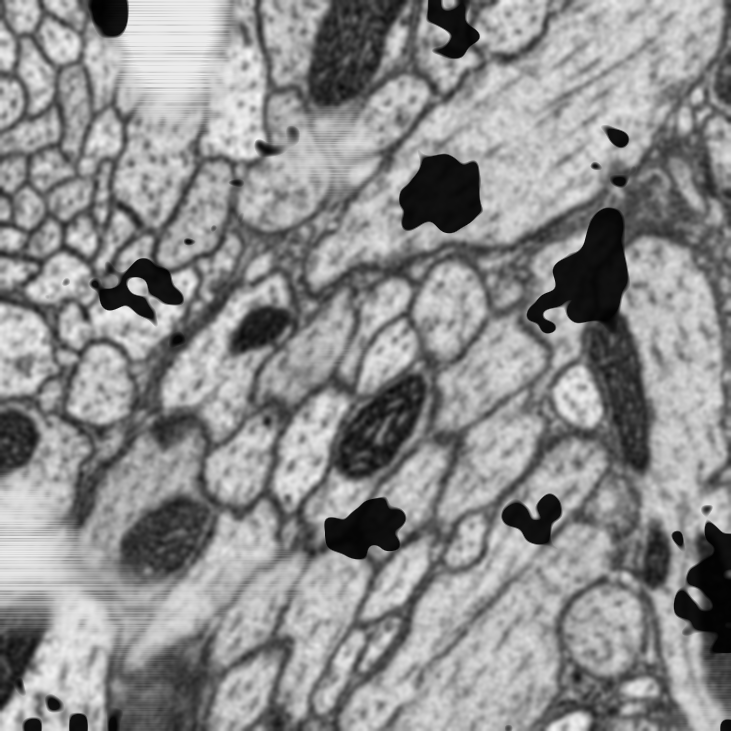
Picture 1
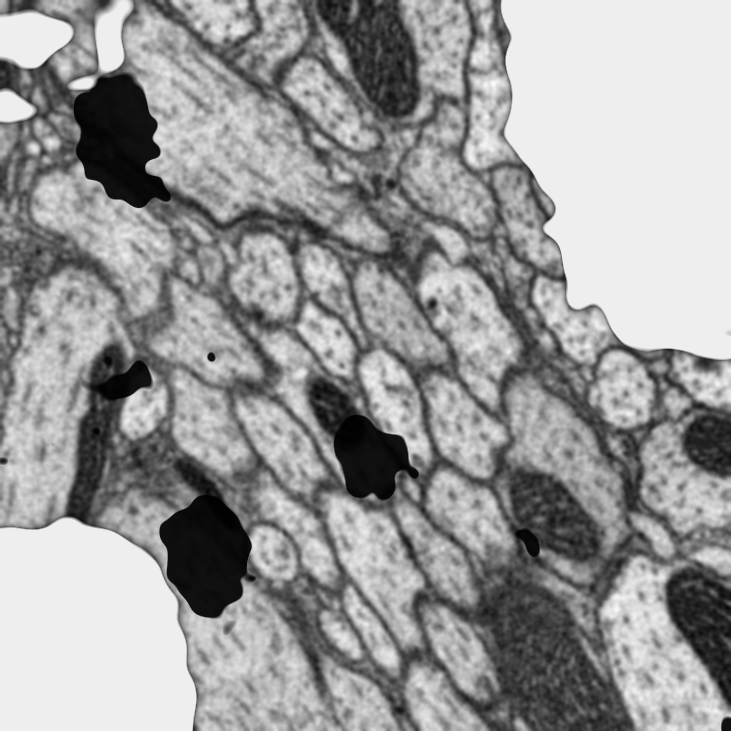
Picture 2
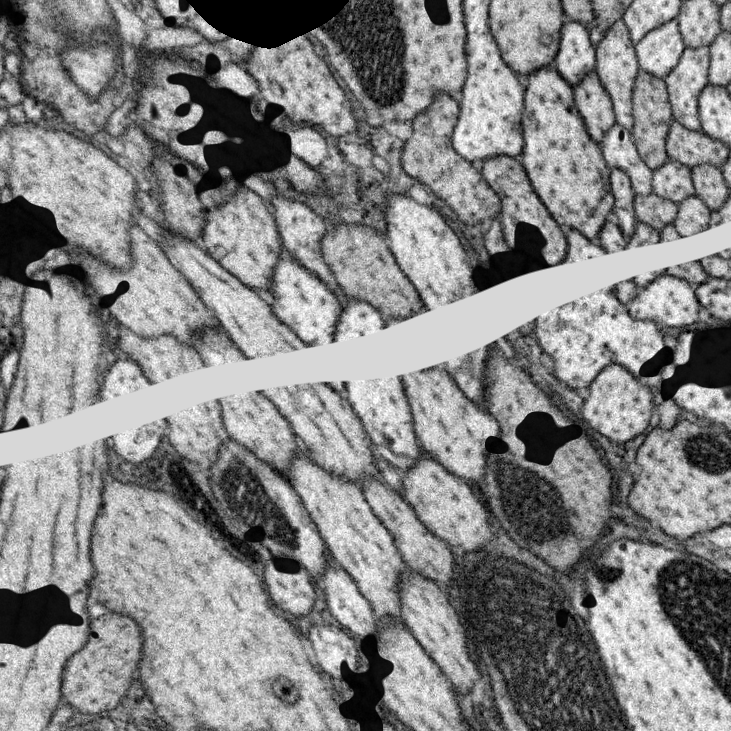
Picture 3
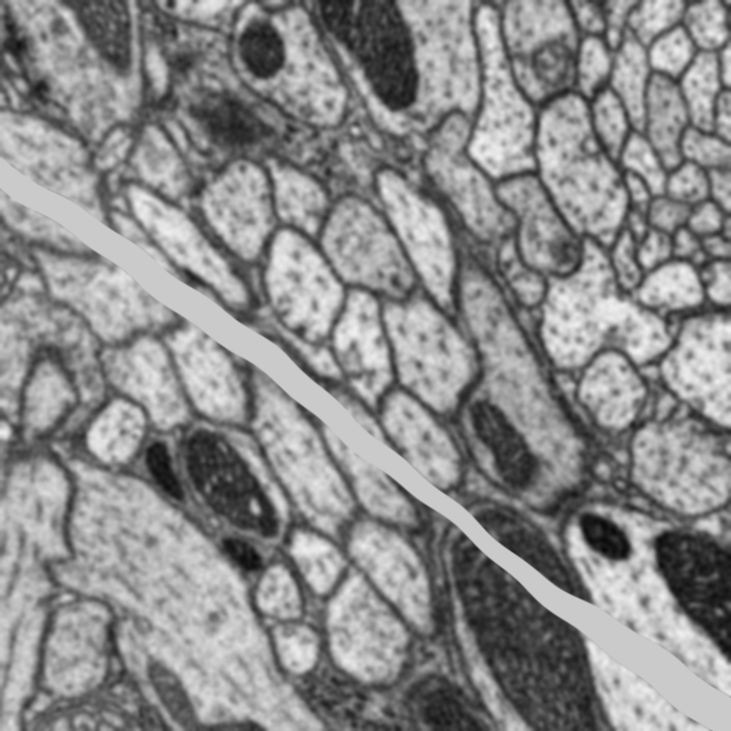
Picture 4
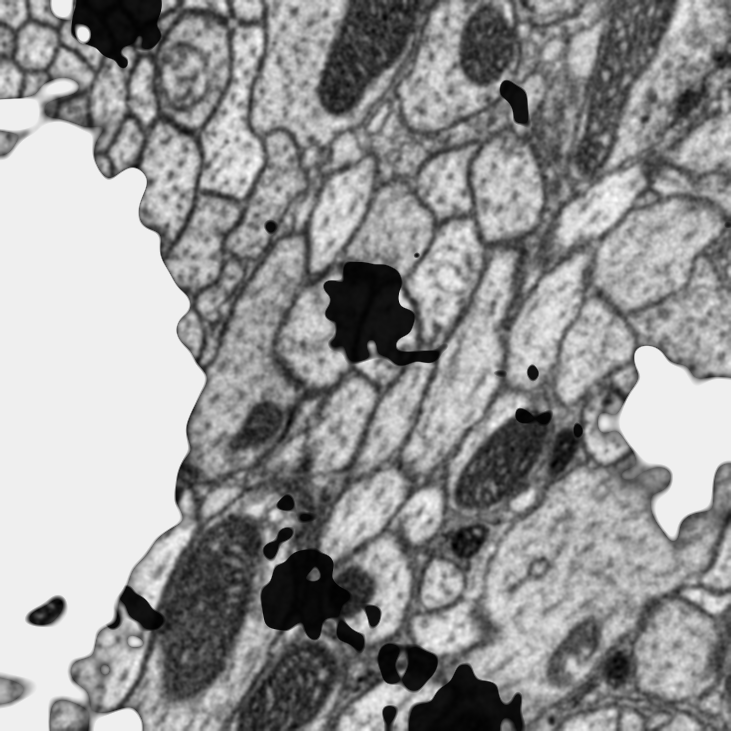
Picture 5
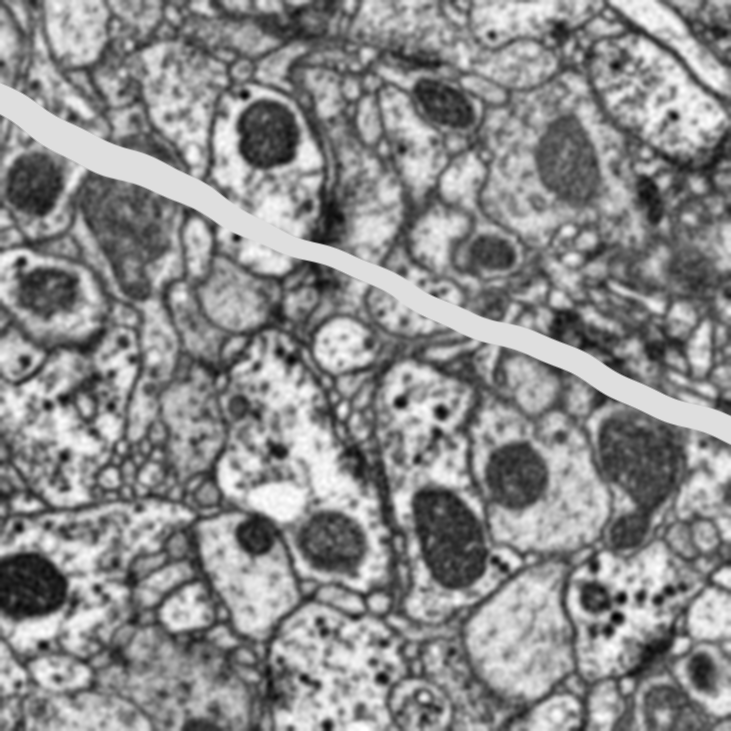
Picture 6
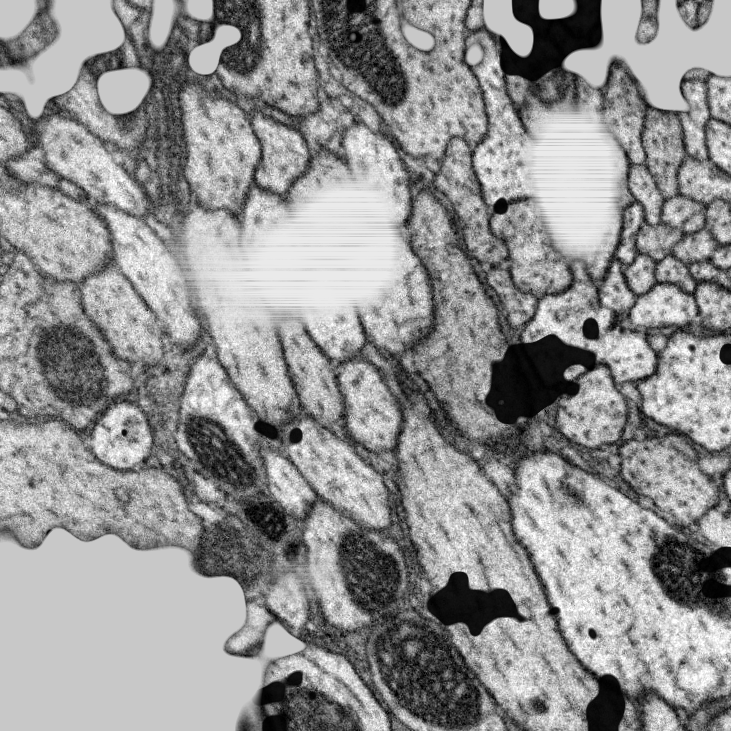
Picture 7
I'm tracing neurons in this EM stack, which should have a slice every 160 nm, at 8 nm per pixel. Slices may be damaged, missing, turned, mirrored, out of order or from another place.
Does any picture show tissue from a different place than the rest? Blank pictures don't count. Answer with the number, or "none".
6

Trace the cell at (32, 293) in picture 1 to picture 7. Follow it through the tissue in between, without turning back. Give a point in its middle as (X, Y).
(664, 305)

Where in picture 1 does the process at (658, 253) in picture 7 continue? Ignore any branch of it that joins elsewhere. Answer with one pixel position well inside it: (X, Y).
(64, 202)

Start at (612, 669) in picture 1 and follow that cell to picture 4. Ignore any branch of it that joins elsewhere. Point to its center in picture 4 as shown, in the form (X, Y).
(74, 664)

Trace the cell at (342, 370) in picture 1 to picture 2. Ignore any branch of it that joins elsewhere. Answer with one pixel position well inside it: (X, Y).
(319, 269)

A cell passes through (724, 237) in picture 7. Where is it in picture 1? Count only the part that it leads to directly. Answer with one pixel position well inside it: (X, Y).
(12, 172)

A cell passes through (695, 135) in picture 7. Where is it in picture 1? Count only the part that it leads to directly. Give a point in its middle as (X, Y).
(40, 78)

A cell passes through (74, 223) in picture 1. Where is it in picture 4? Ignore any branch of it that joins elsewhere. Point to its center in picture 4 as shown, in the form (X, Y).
(656, 248)

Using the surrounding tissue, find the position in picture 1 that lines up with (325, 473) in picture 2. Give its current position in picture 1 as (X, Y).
(405, 473)

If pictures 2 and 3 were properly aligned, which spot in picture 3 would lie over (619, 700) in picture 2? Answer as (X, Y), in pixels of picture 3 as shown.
(622, 711)

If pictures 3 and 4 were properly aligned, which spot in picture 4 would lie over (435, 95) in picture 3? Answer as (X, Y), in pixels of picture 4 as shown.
(446, 104)

